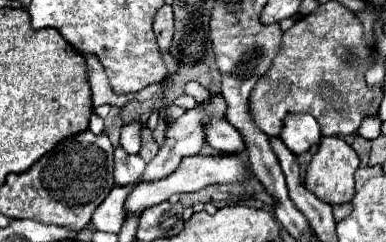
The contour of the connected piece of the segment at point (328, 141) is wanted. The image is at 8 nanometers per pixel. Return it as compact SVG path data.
M326 136L326 138L322 138L318 152L314 154L312 162L306 168L304 186L328 204L350 202L350 198L354 196L354 172L358 166L360 166L360 158L350 144L346 144L338 136Z

